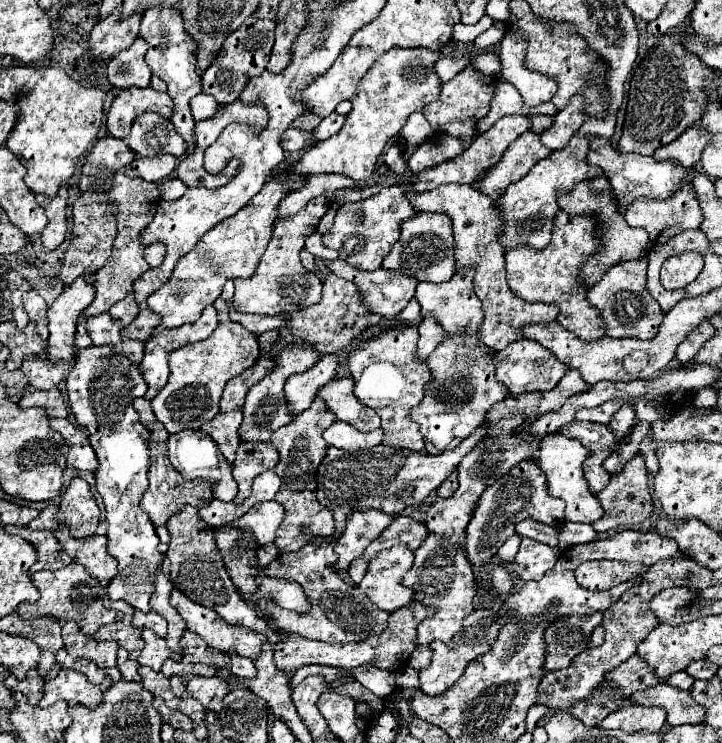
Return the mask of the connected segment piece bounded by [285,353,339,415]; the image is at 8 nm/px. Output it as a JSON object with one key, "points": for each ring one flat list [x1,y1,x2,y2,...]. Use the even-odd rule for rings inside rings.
{"points":[[335,353,323,355,315,367,311,367,305,373,291,375,285,381,285,399,293,415,305,411,311,405,317,389,335,379,337,367,339,367,339,357]]}

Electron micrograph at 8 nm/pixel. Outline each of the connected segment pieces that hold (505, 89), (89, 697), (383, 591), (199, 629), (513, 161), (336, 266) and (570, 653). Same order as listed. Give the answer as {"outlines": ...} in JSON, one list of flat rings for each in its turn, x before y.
{"outlines":[[[499,79,499,85,497,85,497,93,495,97,491,99,491,111,487,113,485,119,479,121,477,125,477,133,483,133,487,131,497,119,501,119,503,115,555,115,559,109,553,105,553,103,541,103,537,107,527,107,523,101,521,101,521,95,517,93,515,87,511,87,507,81]],[[61,669,55,679,45,683,45,695,39,701,39,707,49,707,61,699,69,701,71,705,81,703,89,709,95,709,103,701,103,689,91,685,91,681,87,681,87,677,83,677,79,671]],[[405,545,385,549,369,563,369,571,359,583,361,593,383,611,409,605,413,601,413,591,401,585,401,577,411,569,411,565,413,553]],[[173,589,171,593,171,605,179,611,179,615,185,619,187,623,187,629,199,633,207,645,223,651,223,653,235,653,235,655,241,655,241,657,249,657,249,659,257,659,259,653,261,653,261,647,263,643,267,643,267,637,263,637,261,633,255,633,251,629,243,629,241,625,229,625,227,621,223,621,215,611,211,611,209,607,203,607,191,599,187,599,179,589]],[[527,131,507,147,503,159,489,169,487,177,479,181,475,189,495,201,507,185,525,177,535,163,547,159,551,153,553,151,539,141,537,133]],[[343,259,329,261,327,267,329,267,337,277,347,279,347,281,355,281,355,285,359,287,359,293,361,293,363,303,367,305,367,309,371,309,375,315,381,315,381,317,387,317,387,319,397,317,397,315,407,307,407,303,413,299,413,295,415,295,417,279,415,279,415,277,405,277,405,275,401,275,399,271,387,271,387,269,383,269,383,267,377,269,377,271,359,271,359,269,355,269,353,265,349,265,349,263,343,261]],[[603,613,583,615,583,617,567,617,567,633,545,633,545,671,563,669,571,663,571,659,587,649,591,633,597,625,601,625]]]}

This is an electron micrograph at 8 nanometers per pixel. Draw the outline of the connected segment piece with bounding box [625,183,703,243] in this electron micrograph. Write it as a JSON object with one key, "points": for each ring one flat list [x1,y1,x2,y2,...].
{"points":[[683,185,683,189,679,189,673,197,665,199,665,201,655,201,655,199,637,199,631,203,631,207,625,213,625,221,631,227,643,227,649,237,651,243,661,243,661,241,669,241,671,237,675,237,677,233,685,231,685,229,697,229,703,223,703,213,701,207,695,199,695,195,691,193,691,185]]}

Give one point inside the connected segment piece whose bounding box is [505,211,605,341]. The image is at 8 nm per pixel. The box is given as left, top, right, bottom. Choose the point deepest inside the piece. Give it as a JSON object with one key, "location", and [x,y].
{"location":[548,276]}

